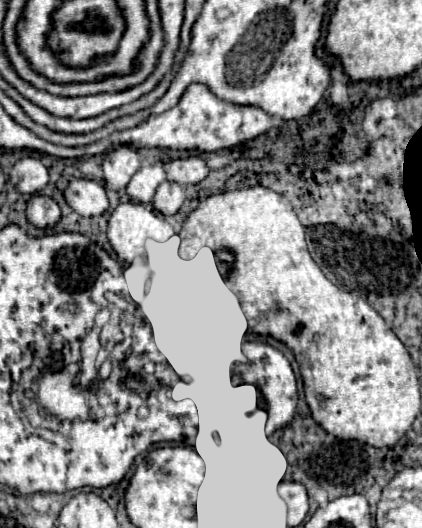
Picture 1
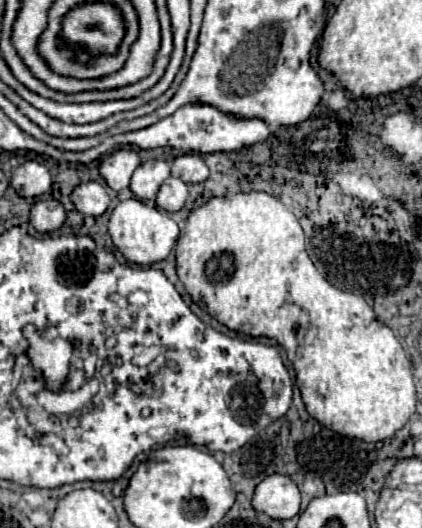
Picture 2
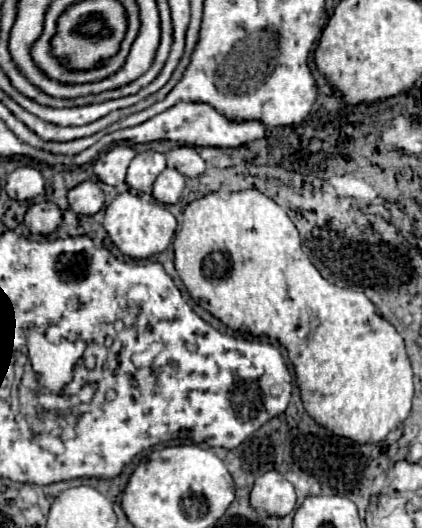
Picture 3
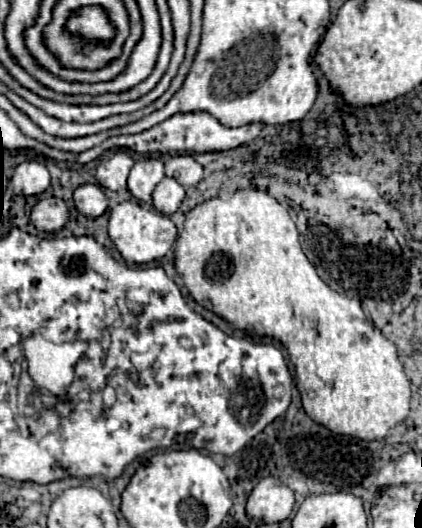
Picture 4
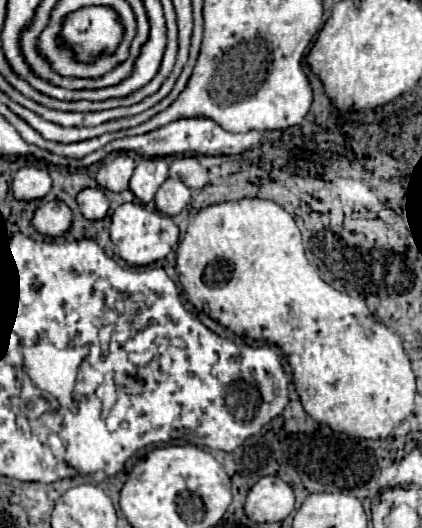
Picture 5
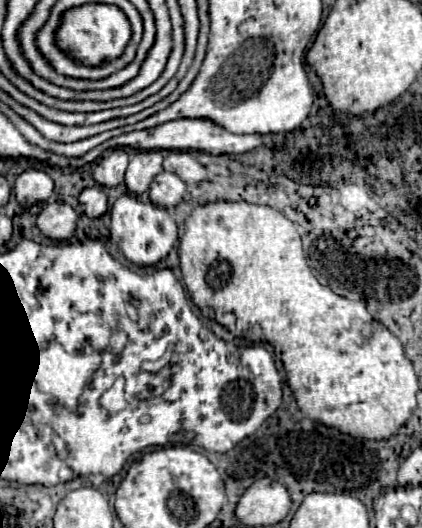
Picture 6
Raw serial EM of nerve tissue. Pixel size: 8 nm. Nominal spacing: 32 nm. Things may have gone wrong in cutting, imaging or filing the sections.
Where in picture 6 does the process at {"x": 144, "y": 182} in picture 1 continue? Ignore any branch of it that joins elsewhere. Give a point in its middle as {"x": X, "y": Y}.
{"x": 144, "y": 166}

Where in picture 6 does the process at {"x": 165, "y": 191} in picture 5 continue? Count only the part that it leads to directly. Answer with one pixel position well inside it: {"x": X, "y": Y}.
{"x": 166, "y": 190}

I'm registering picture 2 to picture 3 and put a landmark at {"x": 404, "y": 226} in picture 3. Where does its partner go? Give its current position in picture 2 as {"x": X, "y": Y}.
{"x": 407, "y": 229}

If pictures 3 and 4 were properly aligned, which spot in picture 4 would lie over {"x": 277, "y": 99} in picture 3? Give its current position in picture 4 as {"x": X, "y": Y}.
{"x": 279, "y": 97}

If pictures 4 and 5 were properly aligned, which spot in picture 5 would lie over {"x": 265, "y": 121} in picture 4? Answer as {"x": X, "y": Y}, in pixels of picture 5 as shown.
{"x": 267, "y": 125}

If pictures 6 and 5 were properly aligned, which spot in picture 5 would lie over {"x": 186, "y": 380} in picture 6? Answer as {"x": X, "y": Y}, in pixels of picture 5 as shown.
{"x": 179, "y": 374}

